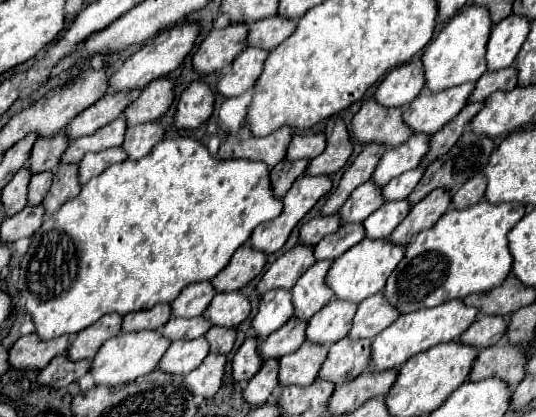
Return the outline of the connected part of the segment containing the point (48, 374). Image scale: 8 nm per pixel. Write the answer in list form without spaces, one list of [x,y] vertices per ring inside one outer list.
[[[68,355],[54,357],[38,375],[40,385],[66,387],[90,371],[90,361],[70,361]]]

